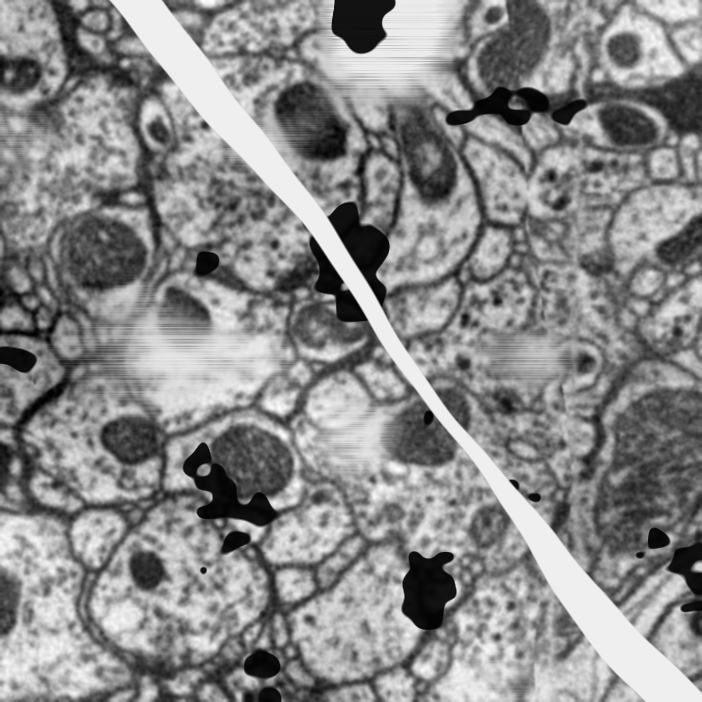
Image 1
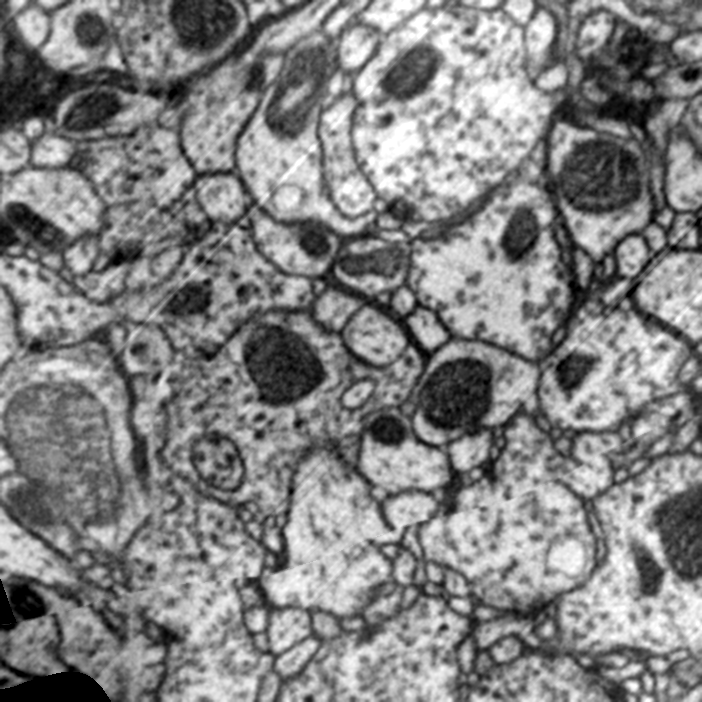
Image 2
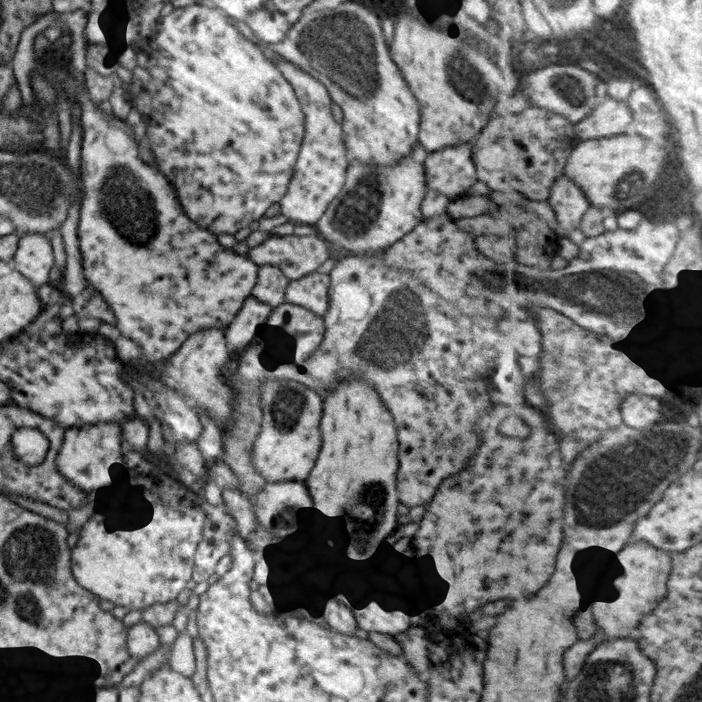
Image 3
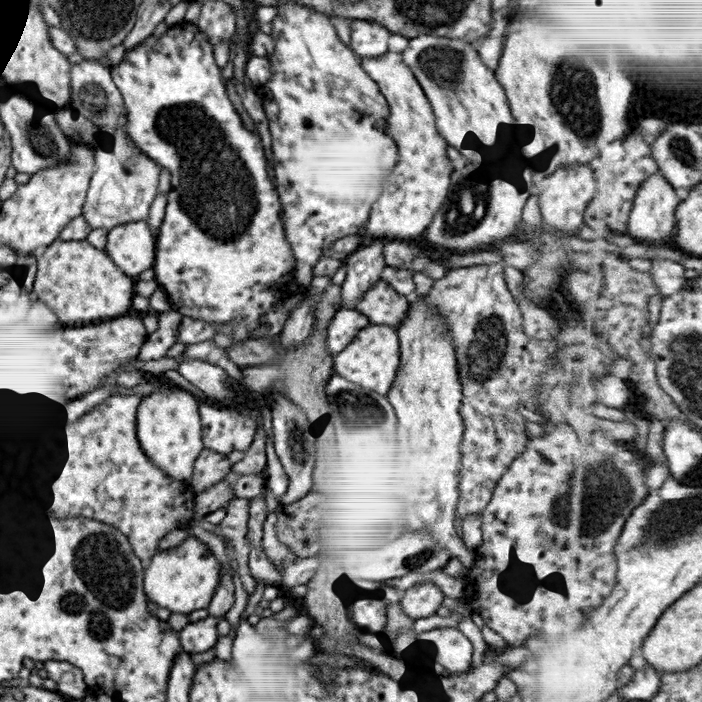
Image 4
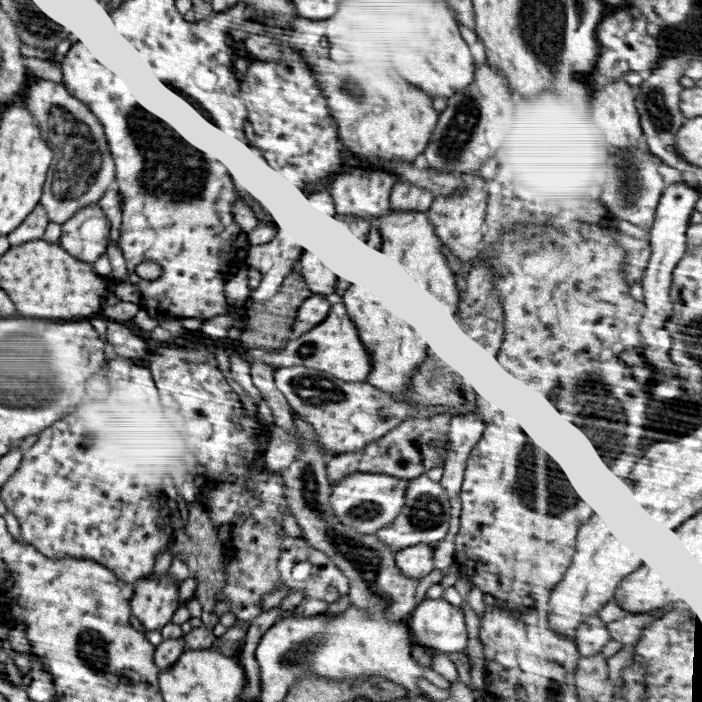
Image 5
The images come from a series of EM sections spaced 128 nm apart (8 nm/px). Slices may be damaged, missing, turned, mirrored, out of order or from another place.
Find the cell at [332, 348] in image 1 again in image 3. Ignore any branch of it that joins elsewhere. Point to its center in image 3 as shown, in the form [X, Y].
[295, 256]

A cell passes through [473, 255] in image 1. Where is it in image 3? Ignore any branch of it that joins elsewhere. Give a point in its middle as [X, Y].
[449, 172]

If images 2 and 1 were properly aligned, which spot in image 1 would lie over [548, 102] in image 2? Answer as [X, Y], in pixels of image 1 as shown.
[148, 176]

